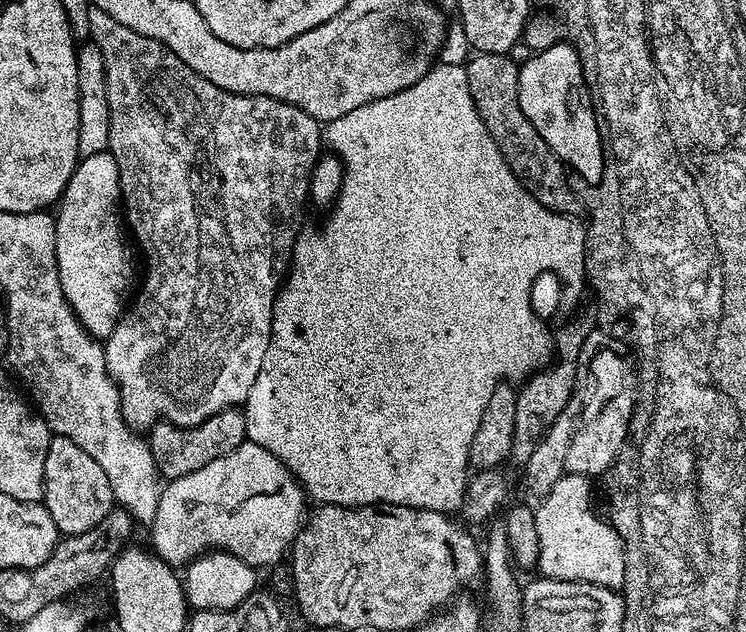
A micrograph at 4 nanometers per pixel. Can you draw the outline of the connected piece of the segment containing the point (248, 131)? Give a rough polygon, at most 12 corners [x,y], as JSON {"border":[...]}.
{"border":[[90,11],[134,430],[243,405],[322,124]]}

